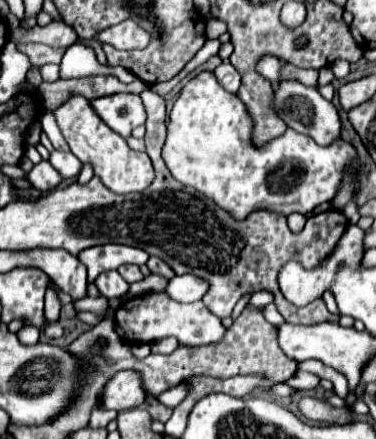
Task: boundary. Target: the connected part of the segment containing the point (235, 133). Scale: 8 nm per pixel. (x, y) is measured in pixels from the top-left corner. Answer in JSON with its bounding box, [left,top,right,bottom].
[162,71,360,221]

